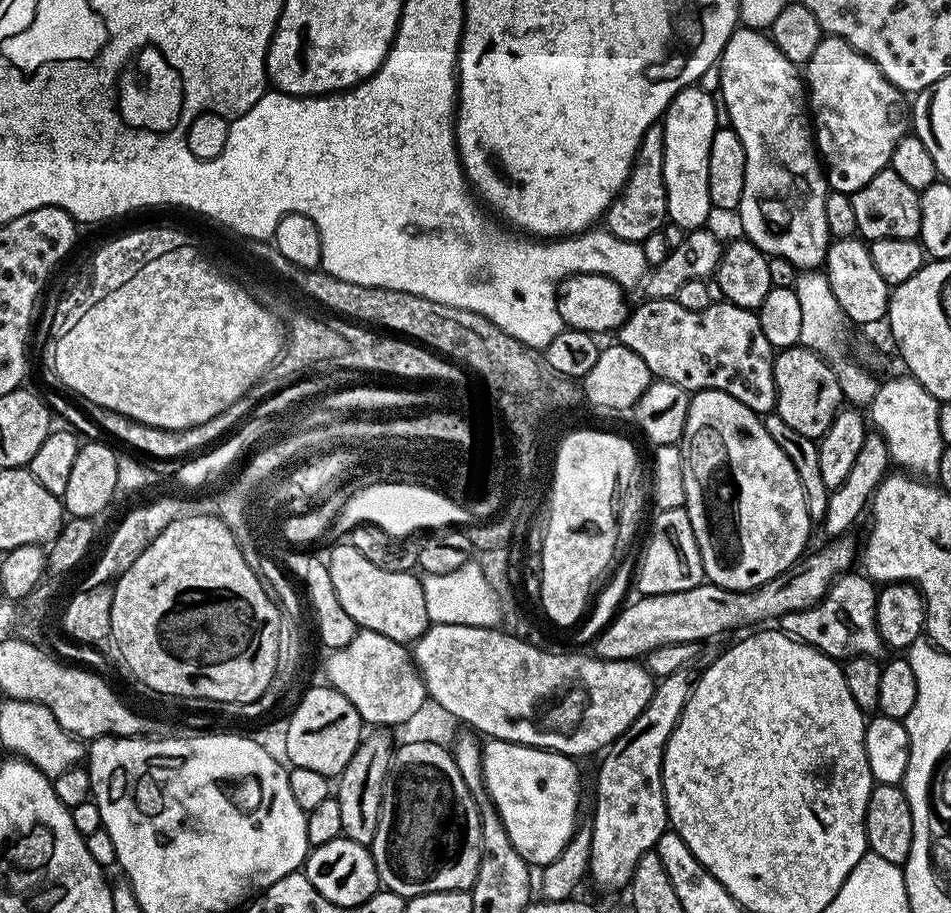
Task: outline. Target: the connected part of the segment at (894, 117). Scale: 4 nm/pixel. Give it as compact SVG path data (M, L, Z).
M825 35L814 54L810 54L806 65L806 99L831 191L851 194L866 186L874 174L889 167L894 146L909 135L910 104L905 93L894 87L870 58L837 36Z

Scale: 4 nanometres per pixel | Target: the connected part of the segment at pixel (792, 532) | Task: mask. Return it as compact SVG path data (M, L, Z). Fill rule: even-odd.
M725 392L695 393L688 402L682 451L686 486L684 507L688 510L690 526L694 526L705 577L735 592L752 592L772 580L781 579L805 555L804 547L814 522L806 510L798 470L794 470L794 462L786 458L782 446L770 438L763 419Z

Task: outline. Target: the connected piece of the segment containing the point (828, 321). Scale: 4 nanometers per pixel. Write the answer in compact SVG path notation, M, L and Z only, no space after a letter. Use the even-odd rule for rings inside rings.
M817 269L801 271L796 277L795 290L802 309L799 345L812 349L829 360L829 363L836 369L836 376L839 378L839 385L842 386L845 399L851 405L868 406L880 384L866 369L842 356L846 317L838 304L837 298L834 297L834 292L830 288L827 273Z

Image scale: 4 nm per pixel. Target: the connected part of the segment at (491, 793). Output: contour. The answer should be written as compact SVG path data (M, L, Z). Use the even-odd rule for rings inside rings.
M489 739L482 751L484 785L488 797L492 799L502 818L506 834L510 834L510 842L514 842L514 850L522 854L529 866L543 866L554 862L554 858L558 858L558 854L566 850L566 842L570 842L578 823L576 815L580 812L580 772L576 769L577 761L560 752L547 752L545 748L511 744L505 740Z

